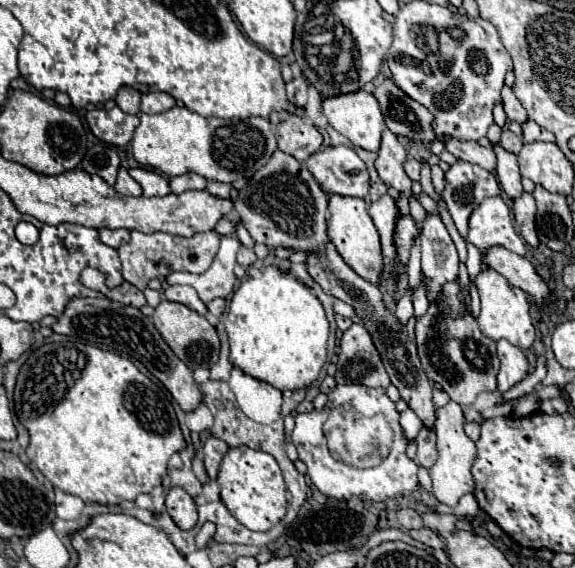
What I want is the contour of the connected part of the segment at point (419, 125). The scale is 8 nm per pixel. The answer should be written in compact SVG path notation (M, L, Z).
M381 76L375 84L373 96L379 102L383 112L385 126L397 134L399 138L407 138L409 142L433 144L437 134L433 134L433 114L425 110L419 102L413 102L391 78Z

